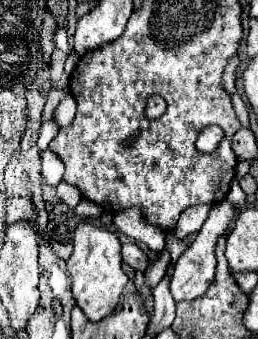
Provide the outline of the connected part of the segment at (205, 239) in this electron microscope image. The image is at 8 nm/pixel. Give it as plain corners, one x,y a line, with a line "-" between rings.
222,200
222,204
214,204
214,208
210,210
210,216
206,218
202,230
198,232
196,240
184,250
184,254
178,258
176,266
174,266
174,276
170,282
170,290
176,302
192,302
196,298
200,298
208,286
214,282
214,268
216,268
216,256
214,256
214,244
220,236
224,235
228,225
234,218
234,206
228,200

